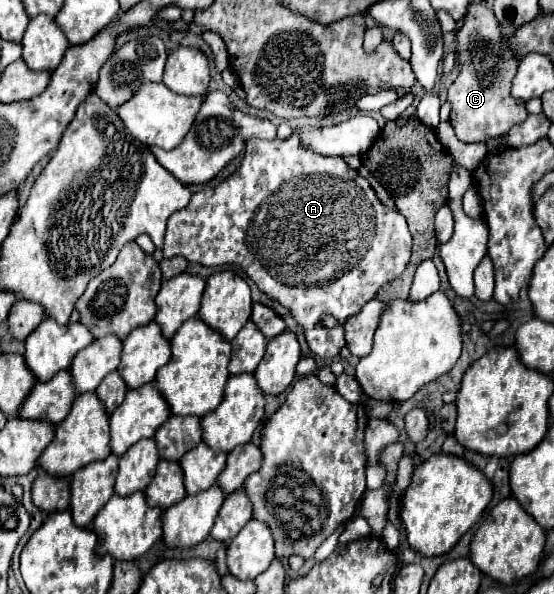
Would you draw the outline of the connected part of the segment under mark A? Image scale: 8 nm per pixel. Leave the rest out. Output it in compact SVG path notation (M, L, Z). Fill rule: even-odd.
M294 131L294 135L288 141L280 141L280 139L272 139L272 141L260 141L260 139L250 139L246 143L246 153L240 161L240 167L220 185L216 187L208 187L204 191L198 191L192 195L188 207L184 207L182 211L176 211L170 215L168 219L168 231L166 231L166 243L162 249L164 257L176 257L182 255L186 257L190 263L198 263L204 267L218 267L218 265L238 265L246 271L246 275L258 285L258 289L262 293L266 293L270 299L278 301L280 305L284 305L286 309L290 309L292 317L302 325L304 329L304 337L306 343L310 347L310 351L322 359L332 359L340 353L340 349L346 345L344 339L344 323L360 313L360 309L364 307L364 303L368 303L370 299L376 297L376 293L380 291L382 285L386 285L388 281L396 279L400 273L404 273L404 269L410 263L410 253L412 253L412 235L408 231L406 219L400 215L400 211L396 209L388 209L386 205L380 203L378 195L374 193L374 189L370 187L370 183L354 169L350 169L346 165L346 161L342 157L324 157L318 153L312 153L310 149L300 147L300 137L298 131ZM284 283L324 283L324 287L284 287ZM324 313L332 313L338 319L338 327L336 329L326 329L320 325L320 317Z

